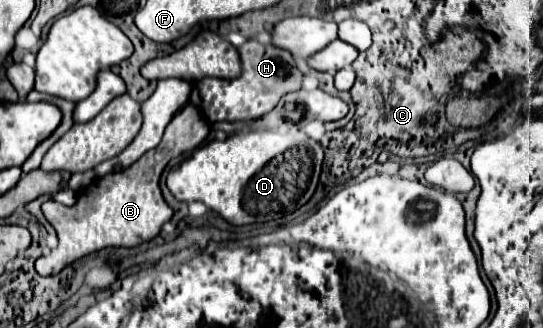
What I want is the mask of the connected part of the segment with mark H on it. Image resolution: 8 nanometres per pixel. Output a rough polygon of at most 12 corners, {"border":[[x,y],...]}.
{"border":[[247,40],[243,74],[195,84],[209,122],[255,120],[301,88],[293,56]]}

